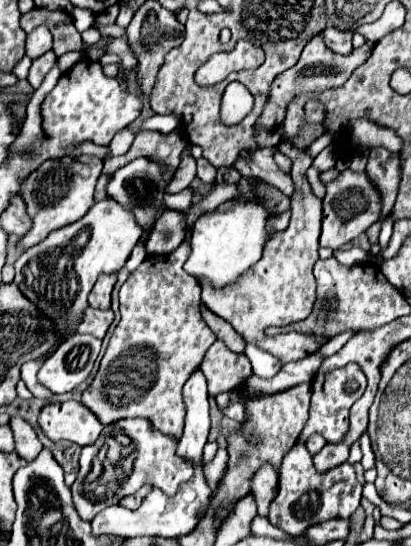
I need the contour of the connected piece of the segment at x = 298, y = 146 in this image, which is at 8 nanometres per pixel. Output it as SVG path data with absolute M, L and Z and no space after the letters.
M307 101L305 103L305 117L301 123L301 135L283 139L277 149L285 153L293 161L291 177L297 187L297 193L291 199L293 215L291 223L285 231L275 233L265 249L263 257L245 271L235 283L229 283L229 287L213 289L207 279L197 279L203 289L203 305L233 325L233 329L247 341L255 343L263 349L263 329L265 327L284 327L306 319L313 309L317 291L315 291L315 277L313 277L313 265L319 259L319 233L321 233L321 219L323 219L323 207L321 199L317 199L311 193L311 187L305 179L305 171L311 167L313 159L307 155L307 149L311 143L325 133L325 107L321 103Z

